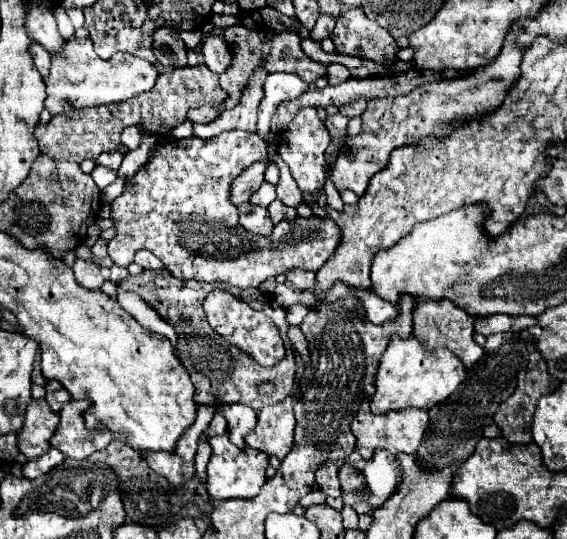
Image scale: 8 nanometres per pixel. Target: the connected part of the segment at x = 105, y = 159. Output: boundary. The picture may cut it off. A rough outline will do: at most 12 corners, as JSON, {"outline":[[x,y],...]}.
{"outline":[[121,151],[101,153],[97,165],[115,169],[121,167]]}

